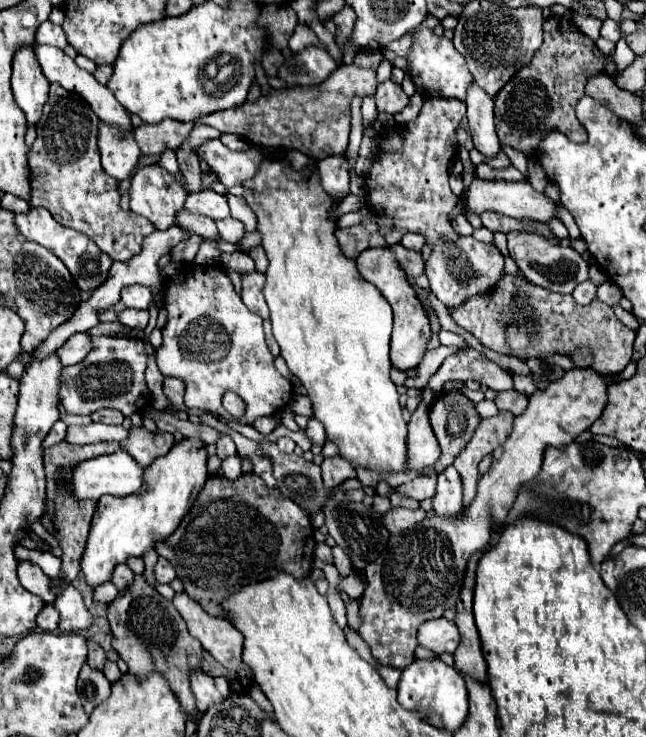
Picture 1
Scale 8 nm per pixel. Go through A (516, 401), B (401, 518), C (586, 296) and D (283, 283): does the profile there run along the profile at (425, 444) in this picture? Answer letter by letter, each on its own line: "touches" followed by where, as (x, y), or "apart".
A: apart
B: apart
C: apart
D: touches (406, 446)

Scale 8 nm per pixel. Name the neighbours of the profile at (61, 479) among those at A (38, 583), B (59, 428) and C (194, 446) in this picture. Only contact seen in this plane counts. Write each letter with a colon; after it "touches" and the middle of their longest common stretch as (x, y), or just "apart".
A: touches (50, 589)
B: touches (55, 444)
C: touches (87, 536)

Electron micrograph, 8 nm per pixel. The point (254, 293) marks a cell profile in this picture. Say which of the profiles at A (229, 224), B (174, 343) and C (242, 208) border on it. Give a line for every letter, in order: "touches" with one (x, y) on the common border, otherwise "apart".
A: apart
B: touches (249, 308)
C: apart

